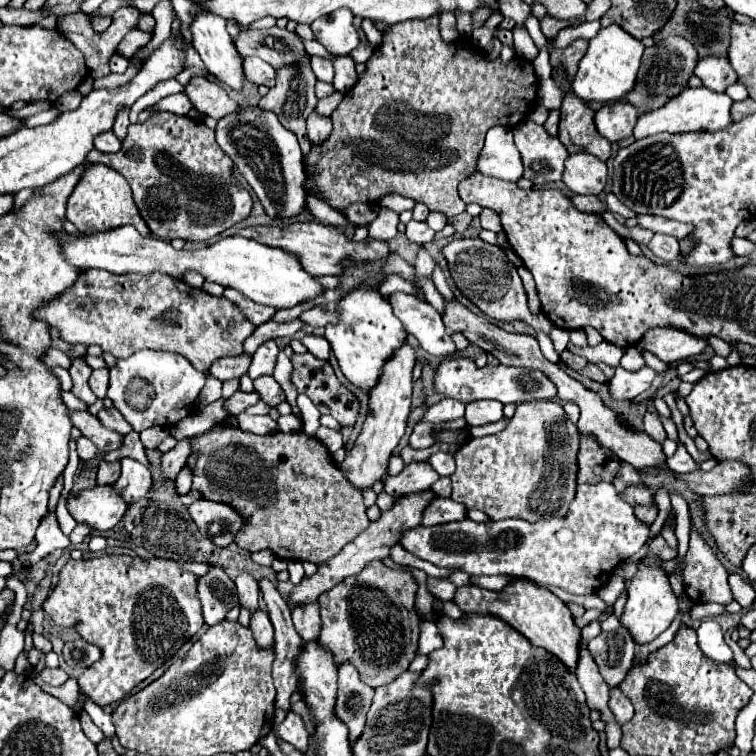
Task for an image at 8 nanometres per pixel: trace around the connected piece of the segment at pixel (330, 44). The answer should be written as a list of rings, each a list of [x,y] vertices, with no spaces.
[[[336,9],[336,13],[316,19],[312,29],[318,43],[334,55],[350,55],[350,51],[360,43],[358,29],[354,27],[354,15],[348,9]]]

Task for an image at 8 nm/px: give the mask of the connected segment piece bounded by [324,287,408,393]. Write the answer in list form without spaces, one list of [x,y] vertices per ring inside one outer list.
[[[364,287],[354,289],[340,303],[340,321],[338,325],[328,325],[324,337],[332,345],[334,357],[338,359],[340,371],[344,377],[358,389],[370,393],[382,375],[386,361],[406,343],[408,331],[394,315],[390,303],[380,291],[370,291]]]

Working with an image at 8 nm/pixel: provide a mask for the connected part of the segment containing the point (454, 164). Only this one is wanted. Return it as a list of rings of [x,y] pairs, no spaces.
[[[426,17],[426,19],[416,19],[416,21],[404,21],[400,25],[392,25],[386,33],[384,33],[384,41],[382,45],[376,47],[374,51],[374,57],[366,63],[366,71],[362,75],[358,75],[358,83],[344,95],[340,107],[332,113],[332,123],[334,123],[334,129],[332,129],[332,135],[330,139],[324,143],[324,145],[318,145],[318,147],[312,147],[310,155],[308,155],[308,175],[310,179],[306,183],[314,183],[322,189],[322,197],[334,207],[334,209],[344,209],[348,207],[350,203],[378,203],[380,197],[388,195],[388,193],[398,193],[402,197],[410,197],[414,199],[416,203],[424,203],[428,205],[430,211],[442,211],[446,217],[454,217],[458,213],[464,211],[466,203],[458,197],[458,183],[472,175],[476,171],[476,163],[478,163],[478,157],[480,157],[480,151],[484,147],[484,137],[486,137],[486,131],[494,125],[502,125],[506,129],[514,129],[520,121],[526,119],[528,111],[534,107],[536,103],[536,91],[538,91],[538,77],[534,73],[534,67],[532,67],[532,61],[528,59],[522,59],[522,57],[514,57],[508,65],[504,65],[500,61],[500,57],[496,59],[486,59],[484,51],[468,37],[460,37],[456,39],[454,43],[446,43],[442,37],[440,37],[440,21],[438,17]]]

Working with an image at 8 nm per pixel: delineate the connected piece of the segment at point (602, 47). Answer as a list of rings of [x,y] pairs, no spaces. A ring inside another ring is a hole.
[[[610,25],[598,31],[594,39],[590,39],[588,51],[578,65],[578,73],[570,85],[572,93],[584,101],[616,101],[628,95],[634,89],[636,75],[640,69],[640,59],[644,53],[642,41],[624,33],[618,25]]]

